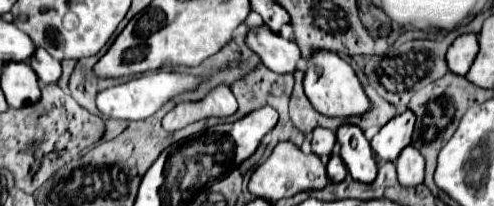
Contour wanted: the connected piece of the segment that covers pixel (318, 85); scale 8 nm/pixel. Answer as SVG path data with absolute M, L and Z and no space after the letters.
M316 51L312 57L306 59L304 91L306 97L312 101L312 105L328 117L348 117L348 115L366 113L370 109L370 101L364 95L362 85L354 75L352 67L332 51Z

